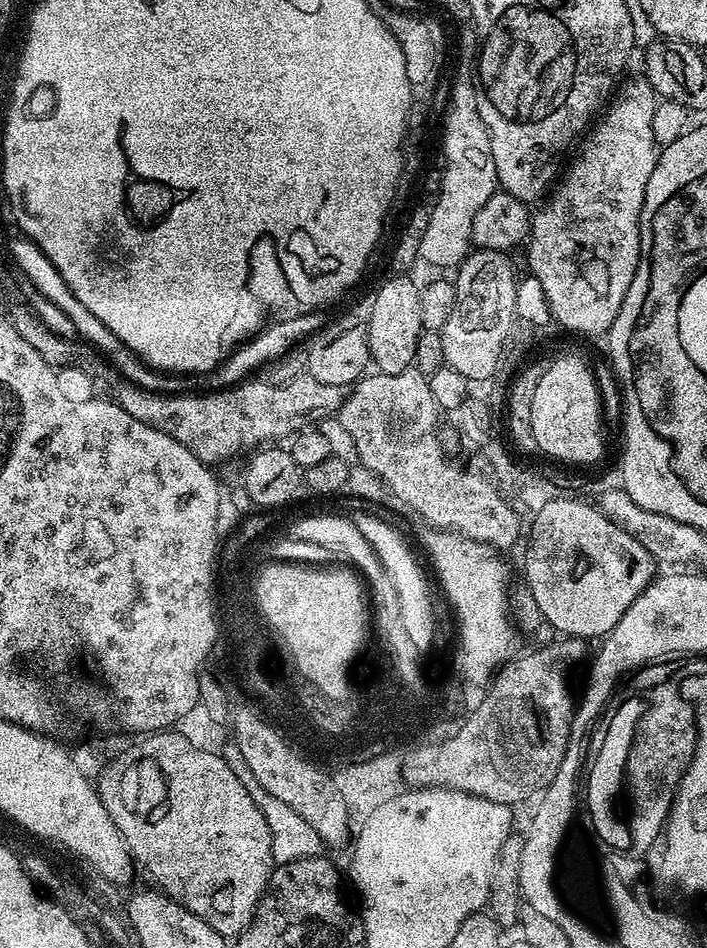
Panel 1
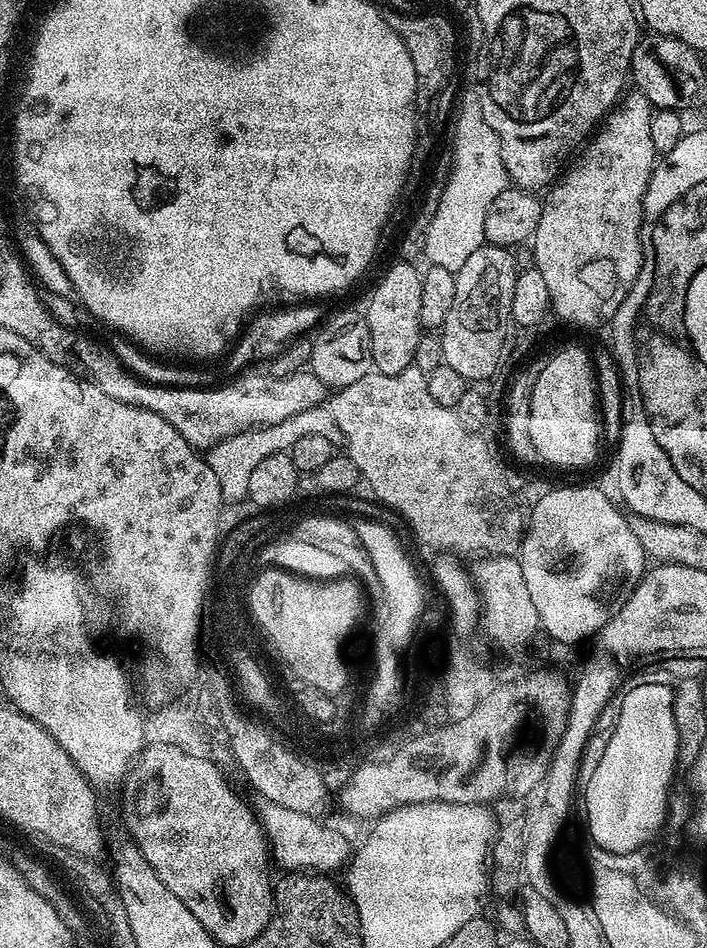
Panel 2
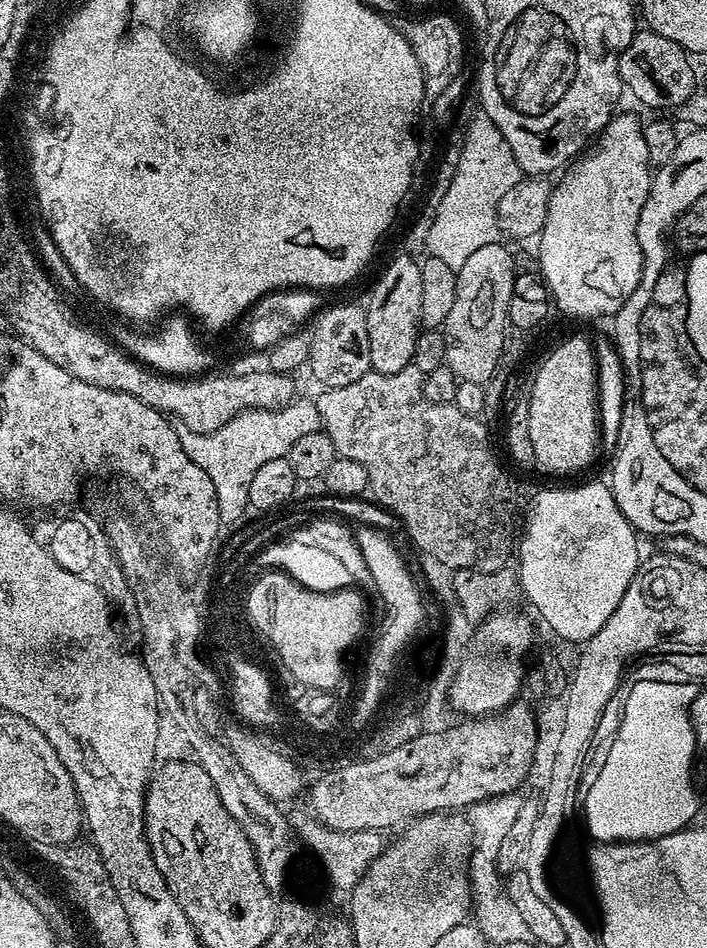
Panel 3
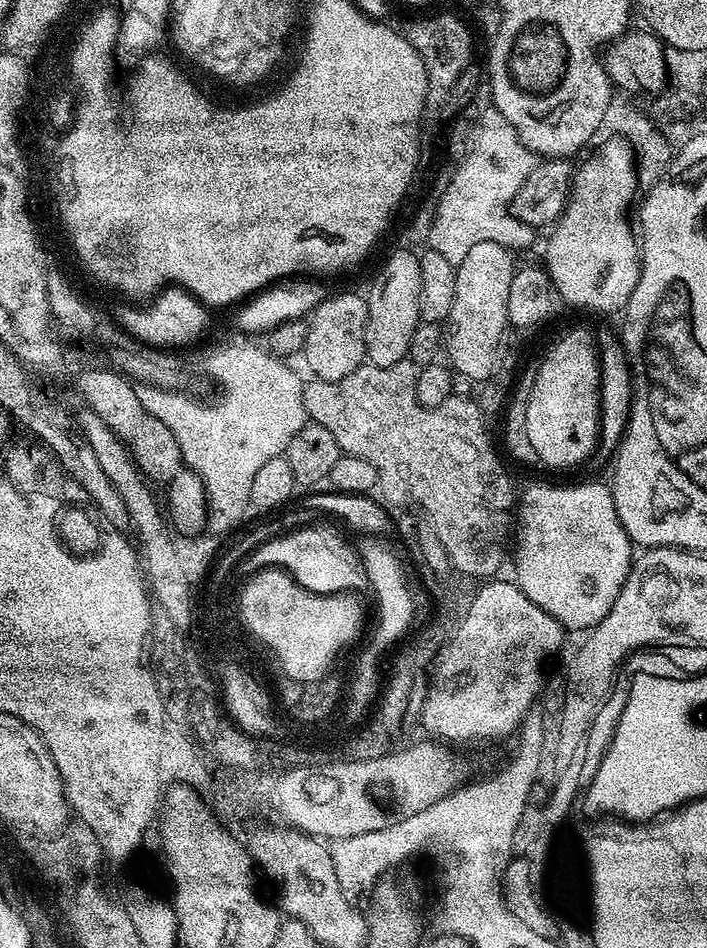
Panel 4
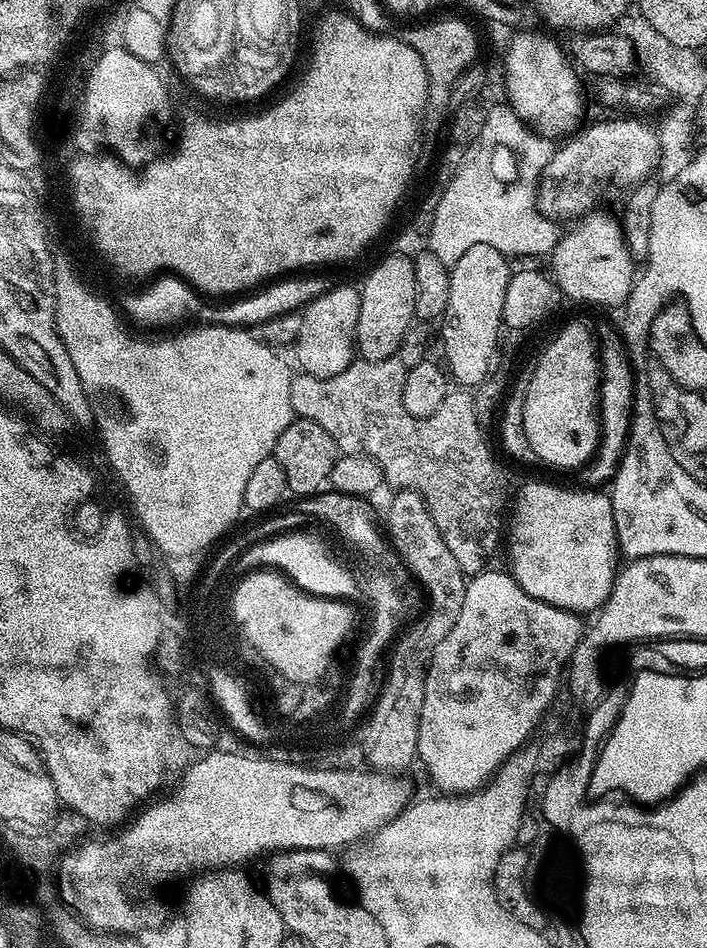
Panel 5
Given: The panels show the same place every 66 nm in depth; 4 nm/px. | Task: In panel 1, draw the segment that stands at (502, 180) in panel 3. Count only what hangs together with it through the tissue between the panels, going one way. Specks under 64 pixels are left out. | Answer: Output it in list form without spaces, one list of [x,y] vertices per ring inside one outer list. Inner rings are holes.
[[[465,76],[460,77],[460,84],[456,84],[456,95],[451,95],[452,110],[448,117],[448,160],[449,170],[447,180],[444,183],[443,200],[432,217],[428,232],[424,237],[427,253],[438,258],[439,269],[455,269],[464,263],[464,257],[469,255],[470,241],[472,239],[472,227],[474,226],[474,214],[486,206],[486,202],[498,191],[496,183],[496,167],[494,166],[494,154],[490,146],[490,134],[486,130],[485,123],[476,116],[476,101],[473,99],[471,85],[465,83]]]

